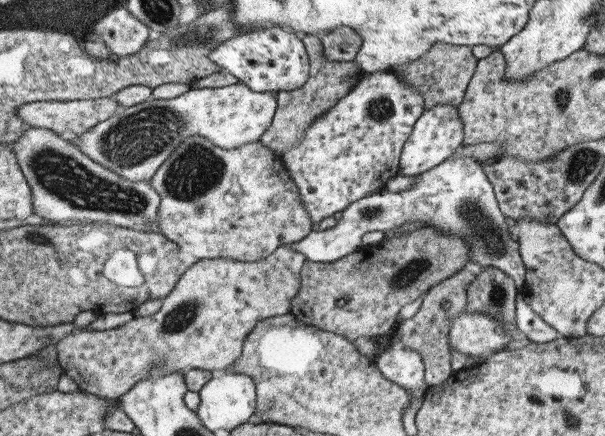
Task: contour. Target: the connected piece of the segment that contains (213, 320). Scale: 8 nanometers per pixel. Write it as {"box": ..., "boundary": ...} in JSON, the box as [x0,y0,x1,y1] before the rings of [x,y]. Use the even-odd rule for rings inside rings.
{"box":[56,244,304,398],"boundary":[[[290,244],[278,246],[264,259],[242,262],[228,259],[200,260],[190,266],[172,290],[161,300],[157,313],[133,317],[127,323],[108,330],[77,329],[63,336],[56,344],[57,362],[80,391],[102,398],[118,398],[135,382],[148,378],[150,369],[158,365],[164,374],[200,369],[213,373],[224,372],[239,356],[244,337],[263,318],[290,313],[292,297],[300,286],[299,270],[304,256],[292,252]]]}

